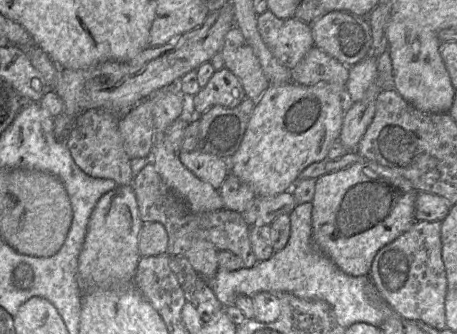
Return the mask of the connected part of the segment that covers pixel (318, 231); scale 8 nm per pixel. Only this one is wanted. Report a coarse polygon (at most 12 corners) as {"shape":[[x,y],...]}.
{"shape":[[362,160],[315,181],[313,239],[349,275],[417,222],[418,191]]}

